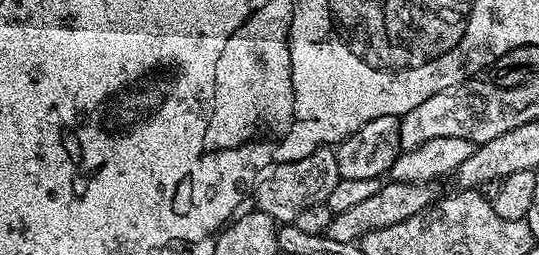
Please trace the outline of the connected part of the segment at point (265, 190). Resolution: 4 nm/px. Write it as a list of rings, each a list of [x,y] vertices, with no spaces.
[[[329,145],[318,146],[308,156],[291,162],[274,162],[257,171],[253,205],[272,216],[278,224],[298,218],[309,206],[325,203],[339,180],[336,153]]]

